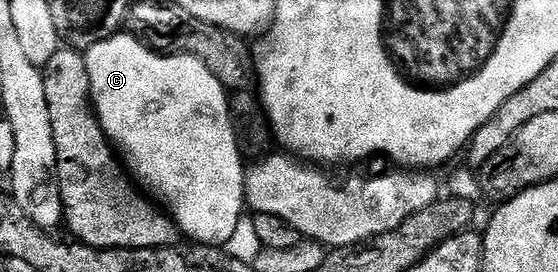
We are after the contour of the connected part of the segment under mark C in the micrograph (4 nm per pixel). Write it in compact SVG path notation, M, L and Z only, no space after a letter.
M121 31L90 47L84 58L86 71L90 71L92 107L96 117L135 184L157 206L166 210L185 238L201 245L227 246L227 241L240 229L240 216L246 213L246 164L240 158L242 146L229 109L229 90L210 75L206 63L194 59L189 53L157 53L139 36L128 31Z

